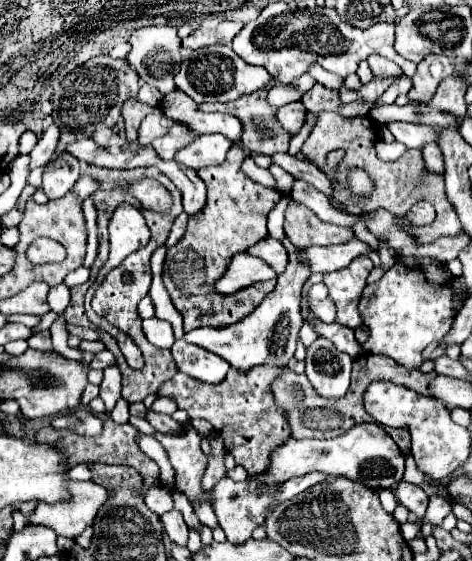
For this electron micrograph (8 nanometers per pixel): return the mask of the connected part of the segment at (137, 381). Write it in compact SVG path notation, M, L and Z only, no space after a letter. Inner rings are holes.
M136 311L136 327L124 327L124 333L132 337L132 341L140 347L140 351L142 351L142 355L144 355L144 367L142 367L142 369L132 369L132 367L126 363L124 355L122 355L119 350L116 339L114 339L112 335L106 335L104 331L100 331L102 343L104 343L106 349L110 349L110 351L116 355L116 359L118 359L118 367L120 367L120 371L122 371L122 397L124 397L126 401L130 401L130 403L142 401L142 399L144 399L146 395L150 395L150 393L158 393L160 385L166 383L166 381L170 381L170 379L178 373L178 367L176 367L176 361L174 361L172 353L170 353L170 351L162 351L162 349L150 345L148 339L144 337L140 325L142 325L142 319L140 319L140 315L138 315L138 311Z

